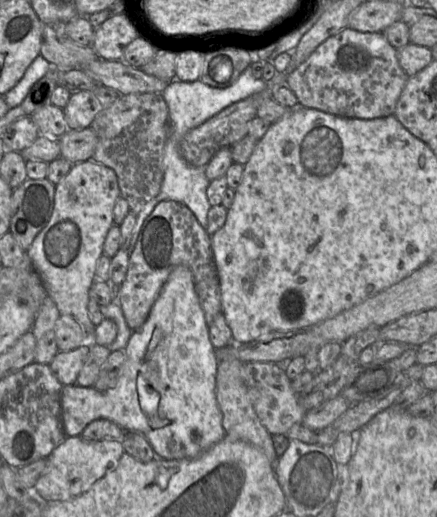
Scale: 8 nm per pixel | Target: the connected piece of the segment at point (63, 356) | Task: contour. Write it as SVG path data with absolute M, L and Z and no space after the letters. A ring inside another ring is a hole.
M87 341L74 350L58 351L54 356L49 366L63 386L76 383L79 372L89 355L91 344L90 341Z

